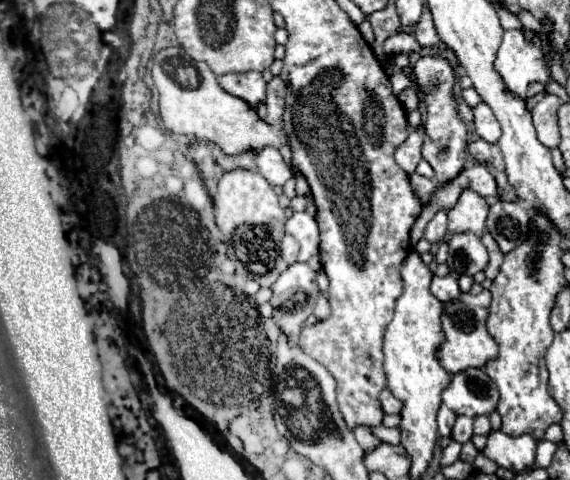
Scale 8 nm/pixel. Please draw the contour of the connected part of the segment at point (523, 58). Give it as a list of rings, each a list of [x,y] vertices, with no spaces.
[[[542,24],[542,34],[546,40],[540,38],[540,34],[534,34],[534,42],[528,44],[522,30],[506,30],[504,32],[504,38],[502,38],[502,44],[500,44],[500,50],[498,50],[498,58],[494,62],[494,68],[496,72],[500,74],[502,82],[504,82],[504,88],[512,94],[516,94],[518,98],[526,98],[526,88],[530,82],[544,82],[548,84],[550,82],[550,68],[548,64],[544,62],[544,52],[546,50],[552,50],[552,44],[548,40],[548,34],[550,34],[550,24]]]

